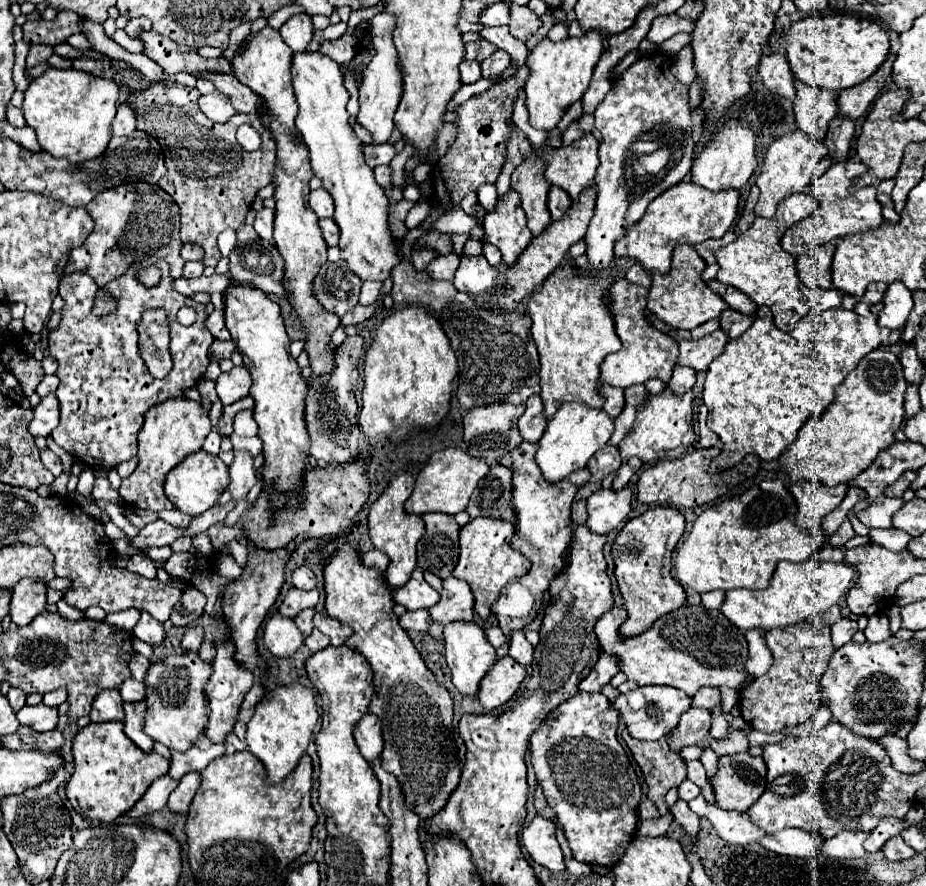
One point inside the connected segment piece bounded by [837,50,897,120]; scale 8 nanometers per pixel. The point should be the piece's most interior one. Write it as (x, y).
(854, 102)

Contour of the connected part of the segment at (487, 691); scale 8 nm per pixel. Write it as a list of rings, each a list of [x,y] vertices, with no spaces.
[[[499,658],[487,676],[483,676],[483,684],[479,684],[479,702],[485,710],[493,710],[501,704],[505,704],[521,686],[523,678],[527,676],[525,668],[511,660],[511,658]]]

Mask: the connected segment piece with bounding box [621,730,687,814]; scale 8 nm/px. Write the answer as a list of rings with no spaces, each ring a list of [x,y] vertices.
[[[623,730],[623,742],[629,746],[635,762],[639,764],[645,782],[647,782],[647,798],[655,802],[661,814],[667,814],[665,794],[669,788],[679,786],[687,778],[687,768],[679,752],[671,752],[667,744],[667,736],[657,742],[639,742]]]

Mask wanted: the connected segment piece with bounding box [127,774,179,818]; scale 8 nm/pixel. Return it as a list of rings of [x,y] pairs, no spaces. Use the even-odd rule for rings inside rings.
[[[169,774],[157,778],[157,780],[149,786],[149,790],[145,792],[145,796],[139,798],[137,804],[127,812],[127,816],[129,816],[129,818],[145,818],[145,816],[153,814],[155,810],[165,808],[167,798],[169,798],[169,794],[173,792],[173,788],[175,788],[177,784],[179,784],[179,780],[173,780]]]

